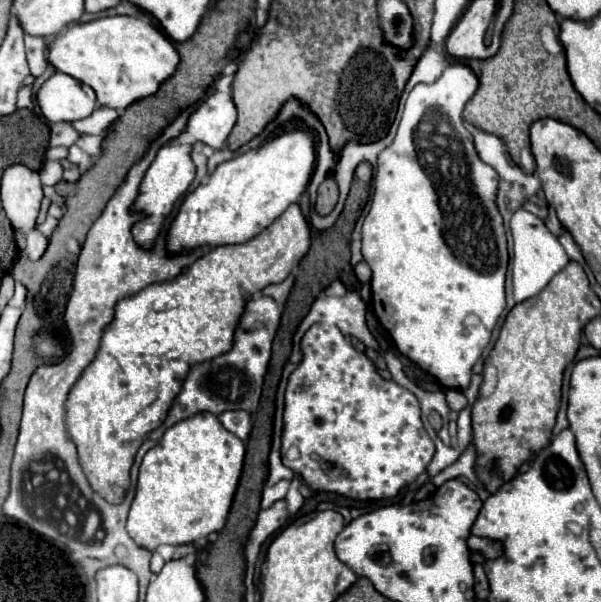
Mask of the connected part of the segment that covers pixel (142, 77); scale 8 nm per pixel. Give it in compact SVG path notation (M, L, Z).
M106 16L86 24L72 24L66 28L64 34L56 36L48 44L48 62L58 70L64 72L82 84L90 86L96 92L98 106L108 106L114 110L126 110L134 100L142 100L158 90L158 86L170 78L178 66L178 52L172 42L152 24L142 22L134 16Z

